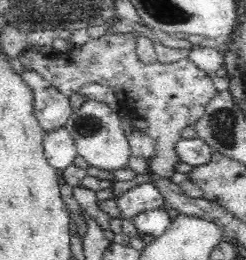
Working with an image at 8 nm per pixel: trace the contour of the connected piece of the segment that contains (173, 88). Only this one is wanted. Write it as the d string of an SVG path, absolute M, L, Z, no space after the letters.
M106 32L99 38L90 37L84 45L76 45L65 53L45 55L28 51L18 56L23 69L38 73L52 88L68 98L88 83L110 87L116 93L116 99L123 110L128 111L132 118L142 117L144 121L148 121L147 134L154 140L156 151L154 157L148 158L148 165L156 175L170 178L176 173L176 163L181 162L174 143L181 138L181 131L185 127L194 126L204 117L206 106L219 91L207 72L202 71L190 59L180 59L170 64L144 64L139 61L136 49L135 32Z

